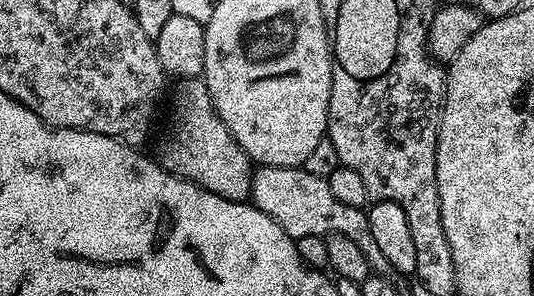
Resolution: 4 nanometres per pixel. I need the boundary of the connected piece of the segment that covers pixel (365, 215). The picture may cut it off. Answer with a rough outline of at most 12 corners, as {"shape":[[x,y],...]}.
{"shape":[[258,165],[249,200],[292,238],[348,235],[377,276],[392,263],[370,214],[301,167]]}

